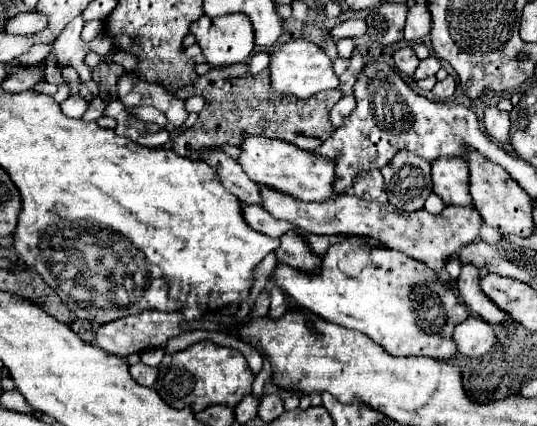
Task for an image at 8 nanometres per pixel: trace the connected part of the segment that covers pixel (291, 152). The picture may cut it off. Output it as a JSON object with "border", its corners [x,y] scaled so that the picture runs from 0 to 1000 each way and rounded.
{"border":[[[479,317],[460,322],[445,350],[449,359],[441,369],[441,383],[453,392],[460,415],[482,434],[505,439],[527,458],[542,458],[561,472],[609,472],[609,462],[628,462],[628,453],[616,453],[624,387],[616,387],[609,369],[587,369],[572,354],[561,354],[549,340],[534,340],[531,331]]]}

